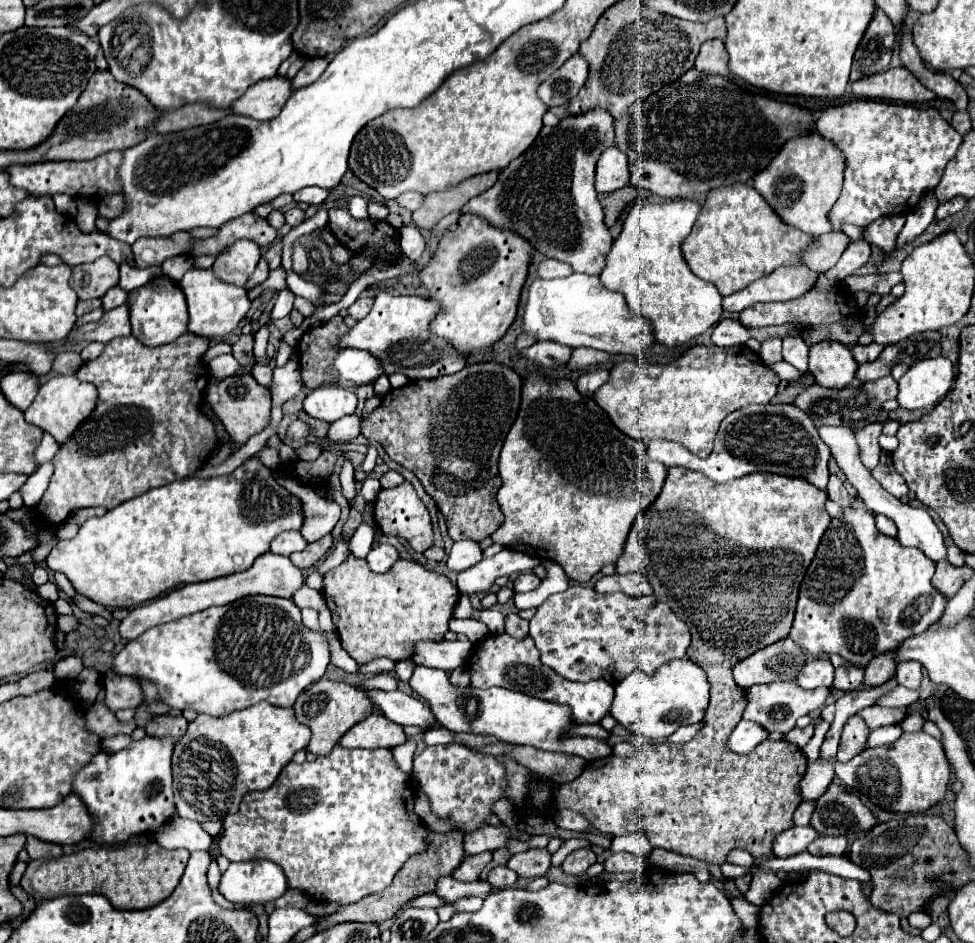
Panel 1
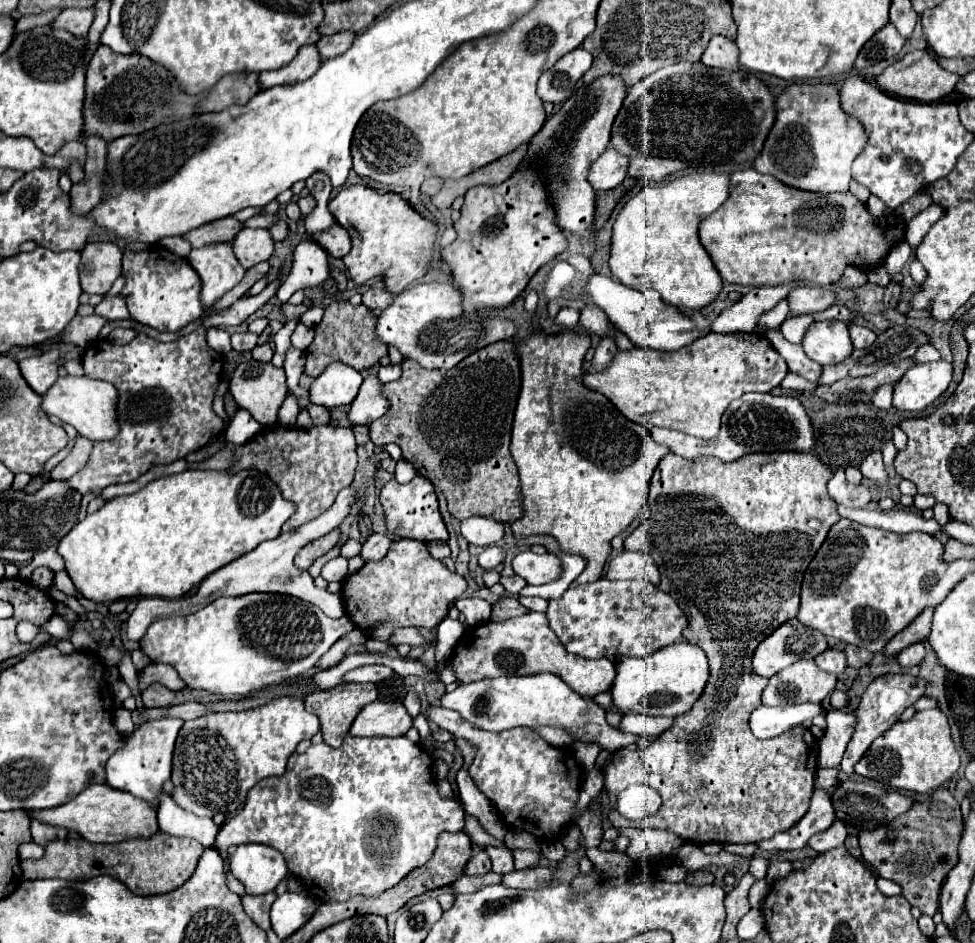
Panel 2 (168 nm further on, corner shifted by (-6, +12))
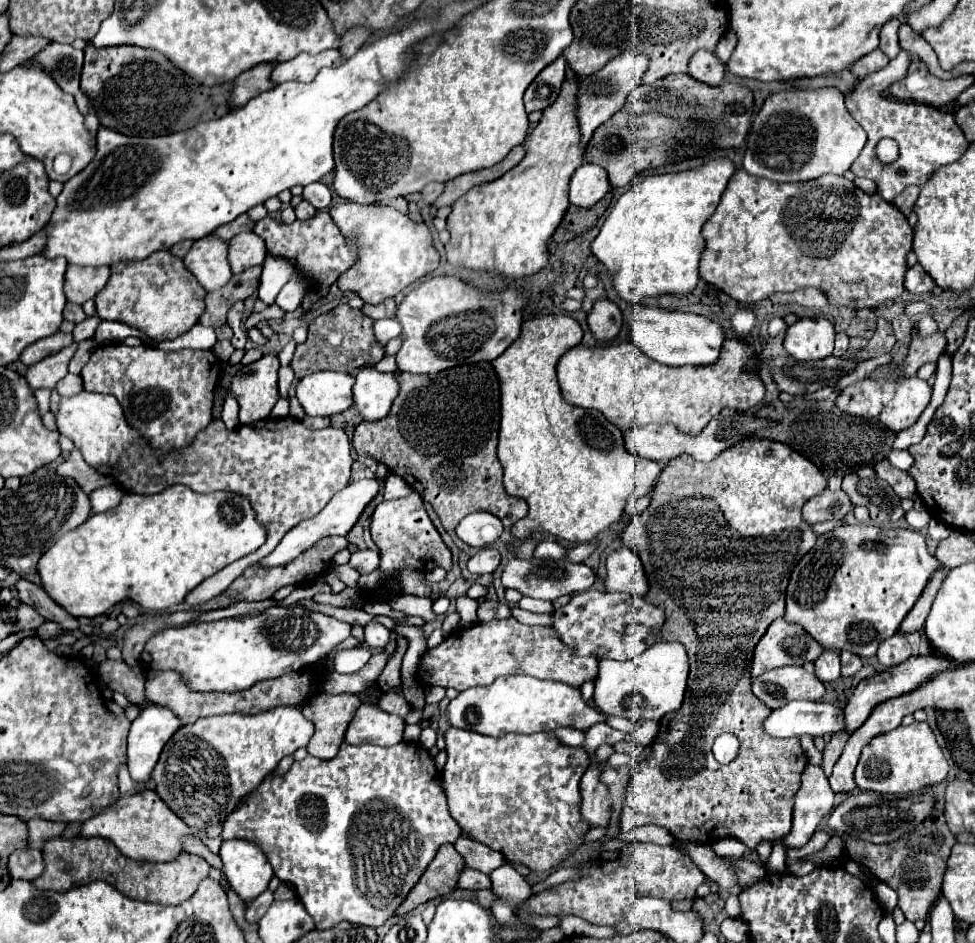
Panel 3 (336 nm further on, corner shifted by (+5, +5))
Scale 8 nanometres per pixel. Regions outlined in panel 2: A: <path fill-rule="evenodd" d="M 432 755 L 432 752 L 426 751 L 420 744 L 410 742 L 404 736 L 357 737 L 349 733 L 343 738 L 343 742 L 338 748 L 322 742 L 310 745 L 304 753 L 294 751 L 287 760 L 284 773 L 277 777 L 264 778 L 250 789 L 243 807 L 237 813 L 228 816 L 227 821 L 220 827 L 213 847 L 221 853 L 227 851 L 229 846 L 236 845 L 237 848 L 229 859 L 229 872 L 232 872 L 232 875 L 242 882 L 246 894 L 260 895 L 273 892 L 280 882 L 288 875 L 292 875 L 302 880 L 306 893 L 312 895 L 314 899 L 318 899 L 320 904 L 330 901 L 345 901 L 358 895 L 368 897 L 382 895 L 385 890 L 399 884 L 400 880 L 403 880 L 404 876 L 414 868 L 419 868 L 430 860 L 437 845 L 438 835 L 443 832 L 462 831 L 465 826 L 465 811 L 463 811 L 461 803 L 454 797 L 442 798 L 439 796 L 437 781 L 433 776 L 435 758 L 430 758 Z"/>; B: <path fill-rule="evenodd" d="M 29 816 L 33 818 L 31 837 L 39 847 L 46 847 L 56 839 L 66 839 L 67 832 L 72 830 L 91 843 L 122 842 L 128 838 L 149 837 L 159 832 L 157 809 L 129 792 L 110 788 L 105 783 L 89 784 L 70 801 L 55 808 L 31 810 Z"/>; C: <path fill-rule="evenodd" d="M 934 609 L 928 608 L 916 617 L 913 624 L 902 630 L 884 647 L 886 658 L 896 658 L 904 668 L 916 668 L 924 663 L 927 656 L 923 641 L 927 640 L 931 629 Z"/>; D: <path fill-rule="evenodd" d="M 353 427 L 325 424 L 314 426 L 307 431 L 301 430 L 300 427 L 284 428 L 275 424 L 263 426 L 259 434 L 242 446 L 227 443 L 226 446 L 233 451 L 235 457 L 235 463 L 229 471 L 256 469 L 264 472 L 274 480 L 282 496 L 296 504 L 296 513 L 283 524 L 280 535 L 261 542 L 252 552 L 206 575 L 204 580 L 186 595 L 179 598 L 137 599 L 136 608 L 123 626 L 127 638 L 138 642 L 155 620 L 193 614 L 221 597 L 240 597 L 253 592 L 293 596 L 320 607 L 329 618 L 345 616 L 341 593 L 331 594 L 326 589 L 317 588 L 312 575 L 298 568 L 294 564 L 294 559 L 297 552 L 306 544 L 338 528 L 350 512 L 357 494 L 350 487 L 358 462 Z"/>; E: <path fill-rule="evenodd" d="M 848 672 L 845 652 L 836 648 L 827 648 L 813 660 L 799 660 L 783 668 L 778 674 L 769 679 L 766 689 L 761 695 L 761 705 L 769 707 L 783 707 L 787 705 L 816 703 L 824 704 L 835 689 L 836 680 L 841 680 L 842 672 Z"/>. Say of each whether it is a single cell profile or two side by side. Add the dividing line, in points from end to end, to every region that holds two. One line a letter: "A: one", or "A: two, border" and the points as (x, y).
A: two, border (236, 846), (247, 842), (270, 845), (285, 859), (289, 874)
B: two, border (33, 819), (56, 825), (67, 831)
C: two, border (922, 642), (918, 641), (908, 645), (896, 658)
D: two, border (349, 487), (344, 487), (335, 496), (333, 502), (316, 517), (287, 532), (281, 533)
E: two, border (813, 659), (823, 671), (832, 672), (840, 676)

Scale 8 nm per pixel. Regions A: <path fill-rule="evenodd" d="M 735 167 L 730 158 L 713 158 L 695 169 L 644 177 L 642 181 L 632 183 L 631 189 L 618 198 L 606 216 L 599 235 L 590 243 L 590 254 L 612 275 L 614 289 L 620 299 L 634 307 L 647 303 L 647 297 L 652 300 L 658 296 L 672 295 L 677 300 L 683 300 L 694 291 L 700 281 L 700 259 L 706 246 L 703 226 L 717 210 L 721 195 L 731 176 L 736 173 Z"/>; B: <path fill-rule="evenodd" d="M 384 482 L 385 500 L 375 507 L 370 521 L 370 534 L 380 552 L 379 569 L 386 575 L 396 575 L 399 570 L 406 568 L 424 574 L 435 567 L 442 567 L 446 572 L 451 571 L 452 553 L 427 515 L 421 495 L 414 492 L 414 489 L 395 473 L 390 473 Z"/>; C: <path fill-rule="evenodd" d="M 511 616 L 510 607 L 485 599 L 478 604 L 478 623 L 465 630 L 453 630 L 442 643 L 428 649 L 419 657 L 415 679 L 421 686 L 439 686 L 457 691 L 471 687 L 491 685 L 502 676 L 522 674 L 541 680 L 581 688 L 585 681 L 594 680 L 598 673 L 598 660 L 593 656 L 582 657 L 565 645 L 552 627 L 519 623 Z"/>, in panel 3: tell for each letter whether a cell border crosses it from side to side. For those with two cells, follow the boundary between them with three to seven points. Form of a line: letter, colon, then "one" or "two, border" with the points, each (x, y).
A: one
B: two, border (414, 493), (399, 497), (385, 500)
C: two, border (509, 617), (493, 619), (478, 622)

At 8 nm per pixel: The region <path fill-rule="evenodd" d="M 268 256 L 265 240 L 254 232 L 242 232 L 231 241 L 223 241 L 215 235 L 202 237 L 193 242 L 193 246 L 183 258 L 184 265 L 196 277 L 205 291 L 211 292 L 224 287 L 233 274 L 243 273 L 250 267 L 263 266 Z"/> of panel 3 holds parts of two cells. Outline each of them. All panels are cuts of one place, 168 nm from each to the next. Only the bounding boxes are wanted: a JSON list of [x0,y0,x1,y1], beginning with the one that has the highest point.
[[228,232,268,274],[183,235,233,291]]

